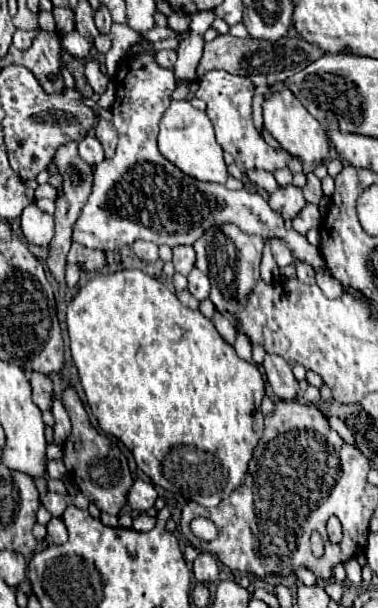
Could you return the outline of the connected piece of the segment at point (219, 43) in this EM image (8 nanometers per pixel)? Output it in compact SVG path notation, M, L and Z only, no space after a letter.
M218 35L214 41L204 45L200 65L198 65L198 77L202 77L206 71L212 69L224 69L232 75L244 75L244 77L266 75L268 83L276 83L276 81L286 81L294 73L302 71L306 65L310 65L310 61L316 61L320 55L322 51L312 43L304 41L302 37L284 37L272 43L272 41L258 41L252 37L238 39L232 35Z

